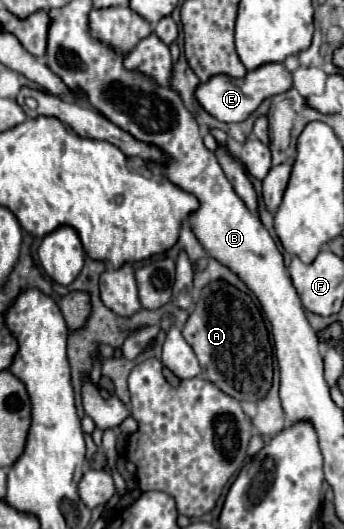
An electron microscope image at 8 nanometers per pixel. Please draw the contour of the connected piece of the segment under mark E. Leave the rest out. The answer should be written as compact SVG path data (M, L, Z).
M269 62L263 64L251 72L247 72L243 78L229 78L229 76L213 76L209 82L199 84L195 96L199 104L217 120L221 122L243 122L249 118L255 108L271 96L277 96L281 92L287 92L293 86L293 74L285 68L281 62Z

